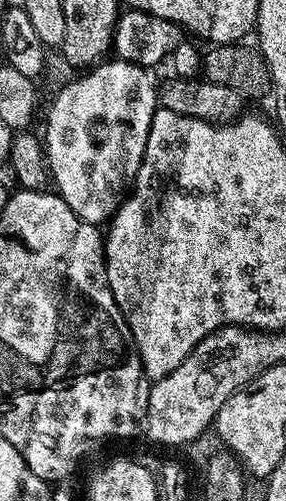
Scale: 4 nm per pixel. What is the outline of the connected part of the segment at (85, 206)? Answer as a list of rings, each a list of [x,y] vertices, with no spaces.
[[[107,59],[88,68],[76,81],[61,86],[59,94],[51,101],[47,126],[41,132],[43,152],[47,154],[47,171],[53,182],[54,192],[65,199],[73,215],[77,215],[85,223],[99,227],[110,222],[129,186],[134,182],[135,173],[141,167],[149,127],[159,107],[158,88],[148,73],[150,72],[144,66]]]

